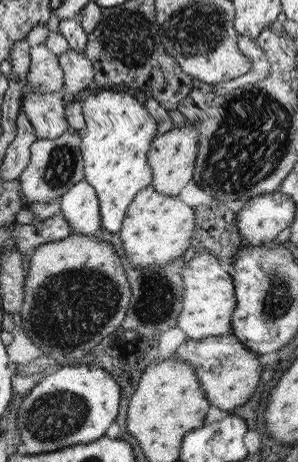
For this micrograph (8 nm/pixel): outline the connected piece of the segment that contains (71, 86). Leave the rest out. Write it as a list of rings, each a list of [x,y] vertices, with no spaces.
[[[70,47],[66,48],[57,60],[63,73],[63,84],[59,91],[67,103],[80,91],[92,86],[93,67],[83,52],[77,52]]]

